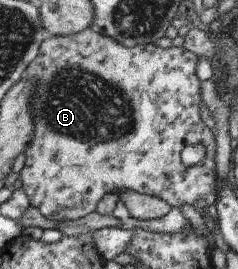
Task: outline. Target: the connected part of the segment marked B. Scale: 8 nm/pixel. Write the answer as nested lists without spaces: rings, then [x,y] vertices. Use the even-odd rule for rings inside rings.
[[[92,27],[82,30],[74,35],[55,35],[44,40],[40,46],[39,54],[29,63],[25,72],[25,77],[35,79],[38,90],[34,91],[32,101],[32,113],[34,114],[35,134],[34,140],[26,150],[27,159],[20,171],[20,179],[23,190],[27,193],[30,206],[37,208],[45,218],[49,220],[79,220],[91,212],[95,212],[97,203],[107,194],[115,191],[121,192],[134,190],[146,195],[162,198],[172,207],[179,207],[181,204],[191,204],[199,211],[213,208],[216,202],[216,192],[214,191],[216,182],[215,172],[215,131],[212,126],[207,126],[203,121],[203,116],[199,114],[199,104],[201,104],[200,80],[195,75],[195,67],[198,56],[187,50],[185,47],[170,47],[163,49],[159,46],[143,45],[138,47],[128,47],[117,42],[109,35],[95,32]],[[189,145],[203,145],[206,153],[200,163],[186,165],[182,161],[182,150]]]

